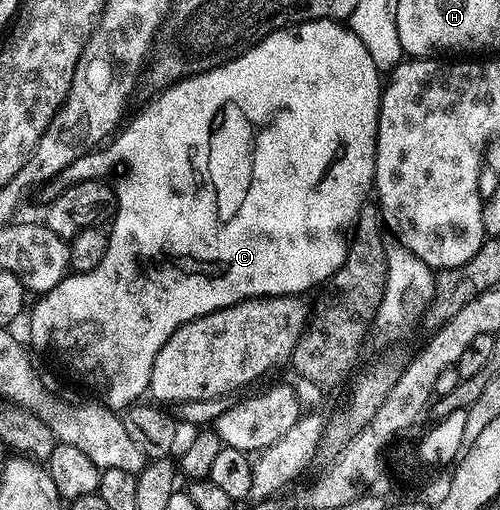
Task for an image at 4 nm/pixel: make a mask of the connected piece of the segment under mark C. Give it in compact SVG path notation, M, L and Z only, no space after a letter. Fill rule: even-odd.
M306 19L303 23L283 27L269 33L248 51L241 52L236 59L200 75L191 75L158 92L152 98L155 100L102 148L109 162L119 163L120 175L120 179L113 183L118 202L113 215L115 235L113 231L113 241L108 242L105 257L101 257L93 269L64 274L56 287L36 298L39 300L31 311L30 346L52 347L85 382L92 383L103 394L101 402L104 407L119 413L148 394L153 361L161 345L176 328L222 307L240 303L242 299L265 295L302 296L307 293L303 291L310 287L318 283L326 284L337 269L341 269L347 256L349 239L346 234L343 236L343 230L346 227L348 230L358 219L359 210L368 202L375 185L375 142L379 132L380 98L381 73L377 65L373 65L373 57L369 57L365 45L361 45L361 37L357 37L350 26L334 19Z

